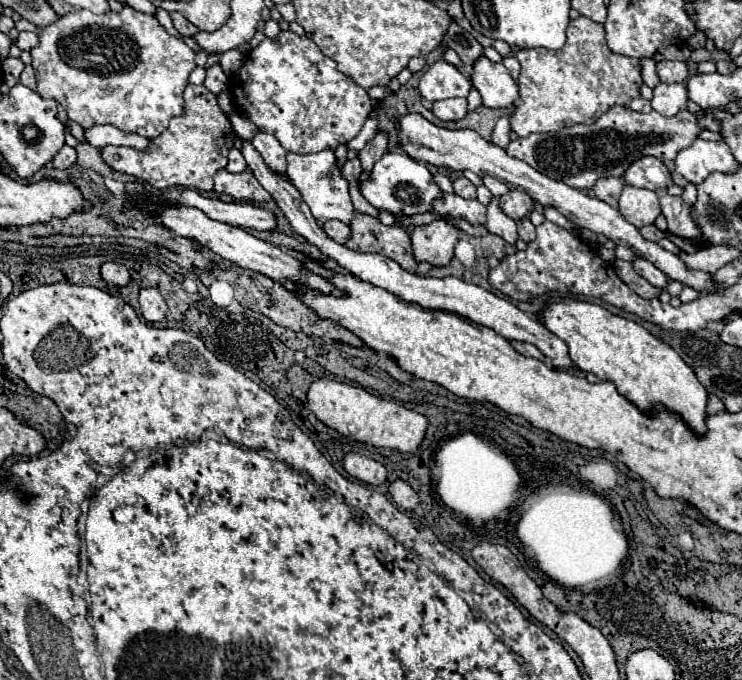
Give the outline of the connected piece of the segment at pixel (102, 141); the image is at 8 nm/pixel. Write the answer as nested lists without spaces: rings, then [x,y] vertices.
[[[94,125],[90,129],[86,129],[84,133],[86,143],[90,143],[92,147],[106,147],[106,145],[126,145],[126,147],[134,147],[134,149],[144,149],[148,147],[148,139],[134,135],[134,133],[124,133],[120,129],[116,129],[114,125]]]

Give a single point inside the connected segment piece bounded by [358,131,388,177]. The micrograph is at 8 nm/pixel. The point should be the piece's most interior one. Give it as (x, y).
(377, 147)

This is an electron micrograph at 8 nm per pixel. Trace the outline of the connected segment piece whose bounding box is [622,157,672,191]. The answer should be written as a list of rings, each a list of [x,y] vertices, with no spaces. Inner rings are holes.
[[[642,157],[642,159],[634,161],[634,163],[626,169],[626,173],[624,173],[622,179],[626,181],[626,185],[644,187],[644,189],[652,189],[652,191],[662,189],[662,185],[666,185],[666,187],[672,185],[672,179],[670,179],[670,173],[668,173],[666,165],[664,165],[660,159],[656,159],[656,157]],[[652,165],[656,165],[656,169],[662,173],[664,183],[650,183],[650,181],[646,179],[646,169],[652,167]]]

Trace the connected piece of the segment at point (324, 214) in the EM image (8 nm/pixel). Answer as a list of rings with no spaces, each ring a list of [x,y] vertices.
[[[332,149],[314,153],[314,155],[296,155],[288,153],[288,171],[286,175],[290,177],[290,183],[300,191],[302,199],[308,203],[312,215],[318,221],[328,221],[328,219],[338,219],[342,223],[350,223],[354,217],[354,207],[350,201],[348,187],[350,183],[342,175],[342,167],[338,165],[338,159]]]

